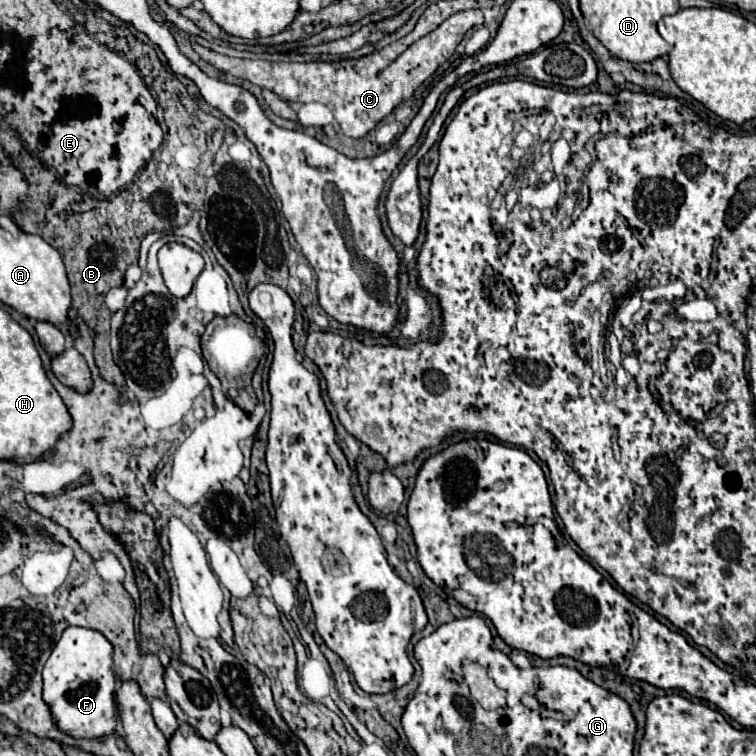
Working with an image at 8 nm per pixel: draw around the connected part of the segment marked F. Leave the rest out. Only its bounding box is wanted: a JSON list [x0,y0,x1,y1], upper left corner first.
[42,627,116,737]

